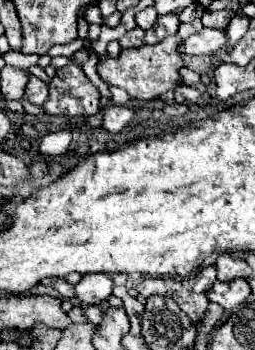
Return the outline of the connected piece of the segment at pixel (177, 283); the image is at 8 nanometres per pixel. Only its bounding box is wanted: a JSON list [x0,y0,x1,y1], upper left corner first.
[136,266,216,324]

